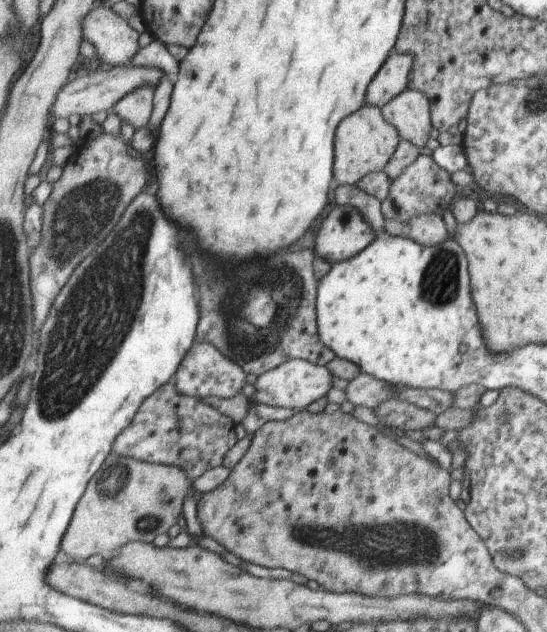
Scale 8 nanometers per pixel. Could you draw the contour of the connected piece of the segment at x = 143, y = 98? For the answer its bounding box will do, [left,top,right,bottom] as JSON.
[113,85,155,130]

